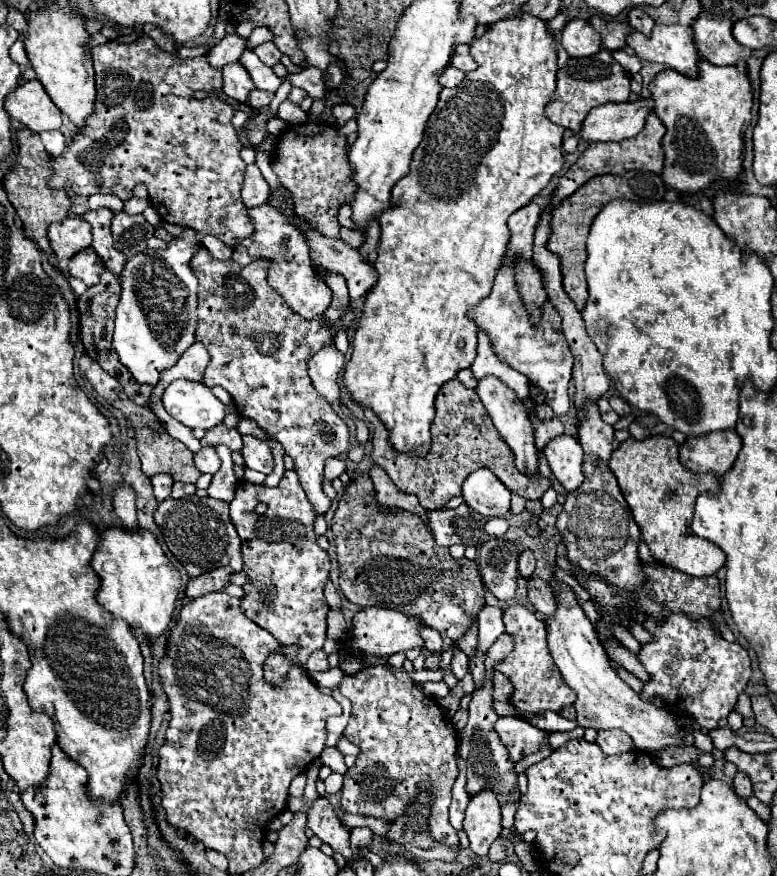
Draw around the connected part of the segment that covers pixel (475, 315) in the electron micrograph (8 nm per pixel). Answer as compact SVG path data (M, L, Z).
M502 265L496 273L496 281L490 295L484 297L480 305L468 313L468 319L472 319L476 327L490 337L492 349L498 359L502 359L512 369L524 373L530 383L544 393L546 403L554 409L558 417L568 413L568 383L572 379L574 355L568 347L568 341L564 339L564 331L560 327L562 319L550 301L544 303L544 315L540 317L540 323L534 325L528 319L528 311L524 311L524 301L520 299L520 293L516 291L512 267Z

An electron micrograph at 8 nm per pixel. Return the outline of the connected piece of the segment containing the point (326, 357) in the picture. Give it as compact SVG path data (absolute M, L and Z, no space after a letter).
M334 347L320 349L312 359L308 361L308 373L316 387L316 391L328 401L328 403L340 403L340 385L338 377L344 369L344 355Z

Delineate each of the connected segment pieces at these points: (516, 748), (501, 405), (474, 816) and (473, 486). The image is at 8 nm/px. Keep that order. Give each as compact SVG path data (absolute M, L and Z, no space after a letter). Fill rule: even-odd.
M500 717L494 729L510 751L512 763L540 751L548 743L548 733L544 729L538 729L520 717Z
M496 377L480 379L478 387L476 387L476 393L482 399L488 415L492 417L492 423L496 425L496 429L500 431L500 435L504 437L508 447L512 449L512 453L516 457L516 469L524 475L536 477L538 475L538 447L534 443L534 429L532 429L532 423L528 419L528 411L526 411L524 403L520 403L516 393L512 393L512 389L508 389Z
M484 789L476 797L470 797L462 827L470 839L470 849L480 857L488 855L492 841L502 833L500 805L492 791Z
M490 469L472 471L462 485L464 501L484 517L502 517L510 511L510 491Z

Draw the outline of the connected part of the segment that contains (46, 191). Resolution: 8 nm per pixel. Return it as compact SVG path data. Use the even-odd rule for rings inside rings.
M20 129L18 131L18 161L16 167L4 177L4 189L8 193L10 203L14 205L16 213L22 219L26 237L34 239L40 249L52 253L46 237L46 229L54 221L62 221L68 217L70 211L70 197L64 193L64 189L52 189L48 187L48 179L52 177L52 165L50 165L50 155L46 153L40 137L32 133L30 129Z

